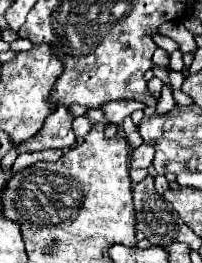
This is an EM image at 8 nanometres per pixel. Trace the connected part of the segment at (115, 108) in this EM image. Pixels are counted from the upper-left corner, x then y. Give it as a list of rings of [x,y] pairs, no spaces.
[[[113,101],[113,103],[107,103],[103,107],[103,113],[105,113],[105,119],[109,123],[117,123],[121,125],[125,117],[129,117],[133,111],[137,109],[145,109],[147,105],[145,103],[139,103],[139,101]]]

